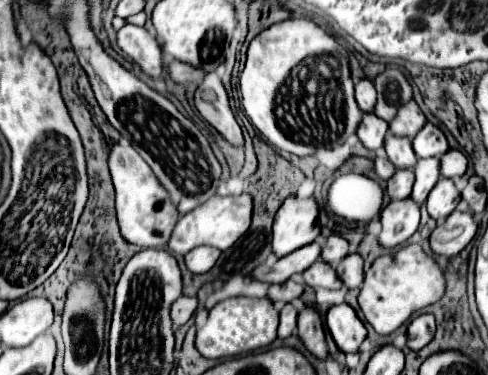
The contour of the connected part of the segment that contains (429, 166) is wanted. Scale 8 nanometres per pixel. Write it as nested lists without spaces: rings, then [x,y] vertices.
[[[438,158],[418,160],[418,164],[414,168],[414,174],[416,174],[416,182],[414,182],[410,198],[416,204],[424,204],[428,192],[434,188],[434,184],[440,178],[440,160]]]

